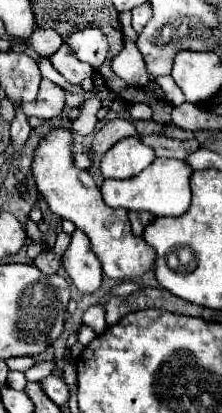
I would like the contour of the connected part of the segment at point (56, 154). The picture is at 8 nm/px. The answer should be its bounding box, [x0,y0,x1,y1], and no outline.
[32,129,154,281]

